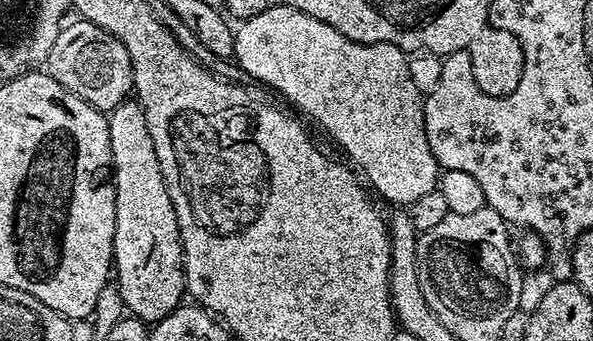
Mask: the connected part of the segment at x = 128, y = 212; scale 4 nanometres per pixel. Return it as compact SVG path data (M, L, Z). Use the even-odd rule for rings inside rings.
M130 97L108 112L107 118L115 189L115 286L122 297L124 310L132 318L152 325L182 306L187 295L179 221L159 169L159 157L155 157L151 129L147 129L147 117L140 103Z

